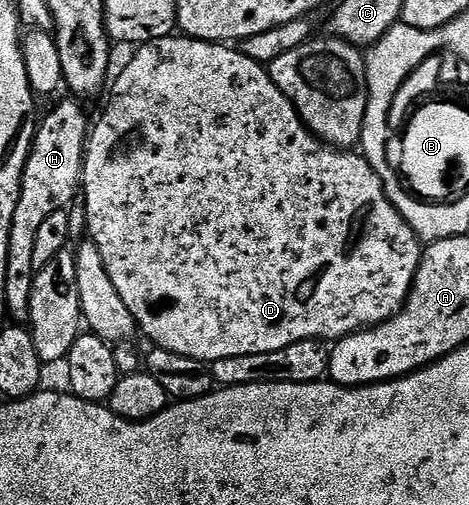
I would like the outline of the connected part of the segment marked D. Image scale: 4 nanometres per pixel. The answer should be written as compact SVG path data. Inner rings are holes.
M171 35L155 41L148 41L135 53L138 54L123 67L122 74L114 81L115 97L107 103L102 118L95 125L93 122L92 128L89 130L86 142L86 160L82 162L80 193L83 198L86 196L86 229L90 232L87 233L89 240L94 241L96 247L100 247L100 256L104 258L104 267L108 267L108 275L112 278L112 284L115 285L116 291L120 291L120 299L124 299L128 311L132 311L143 338L146 336L148 340L154 341L150 343L159 349L167 349L176 355L213 363L220 359L228 359L232 355L260 355L261 353L280 351L292 343L300 343L301 341L337 343L348 334L356 333L360 329L369 329L371 325L378 325L394 316L395 313L399 313L401 309L406 308L406 300L410 289L414 286L414 276L422 262L424 245L416 235L416 231L412 231L410 224L402 218L400 211L396 211L394 204L386 198L386 188L380 175L376 175L376 171L368 164L361 152L336 149L333 145L326 145L315 137L300 119L293 103L282 94L280 87L276 87L276 83L272 83L269 68L261 65L256 59L248 59L248 55L244 55L241 48L231 47L226 43L196 41L193 37L185 35Z

